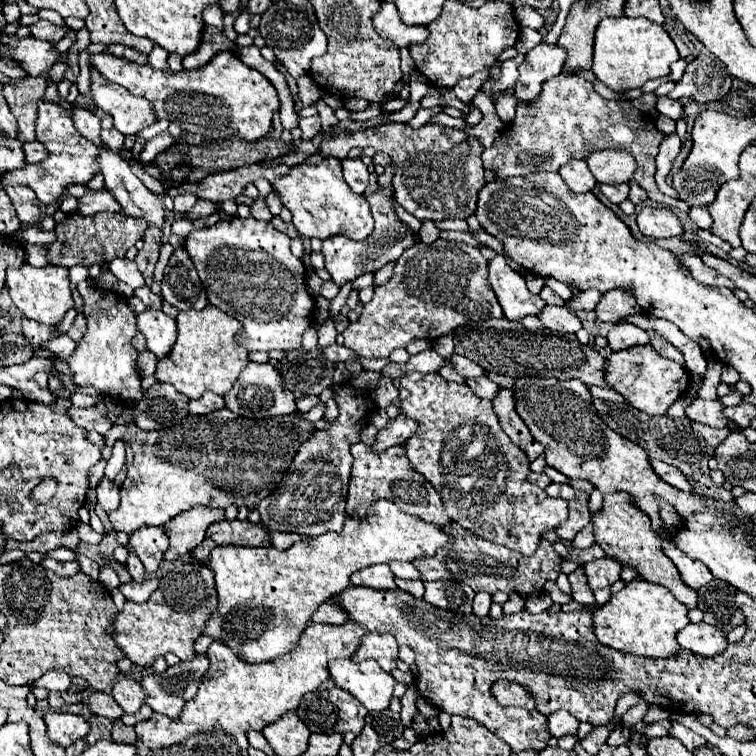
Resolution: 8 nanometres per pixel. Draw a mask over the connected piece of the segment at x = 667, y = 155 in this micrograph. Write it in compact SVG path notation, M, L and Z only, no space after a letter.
M673 133L668 135L661 143L659 153L656 157L657 172L655 181L659 190L665 195L678 199L678 194L675 189L668 185L665 181L665 176L670 172L672 160L674 160L680 152L682 143L677 135Z

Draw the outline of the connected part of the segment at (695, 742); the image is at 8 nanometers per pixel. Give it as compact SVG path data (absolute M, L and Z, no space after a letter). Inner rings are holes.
M673 721L673 727L671 727L671 735L673 737L677 737L689 751L693 751L693 749L697 749L697 747L703 747L703 745L707 745L707 741L701 737L701 735L697 735L697 733L693 733L691 729L687 729L685 725L681 725L681 723L675 723Z

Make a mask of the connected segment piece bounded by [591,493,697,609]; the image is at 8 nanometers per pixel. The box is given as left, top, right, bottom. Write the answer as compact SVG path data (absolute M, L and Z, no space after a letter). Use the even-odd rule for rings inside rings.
M627 493L603 495L603 507L601 511L591 515L591 525L593 525L595 541L603 547L607 555L613 555L621 559L625 565L635 567L641 579L665 585L687 607L693 609L697 605L697 591L691 591L691 587L687 587L683 579L679 579L677 567L661 551L661 541L657 533L651 529L651 519L647 519L647 515L639 511L639 507L635 507L635 501L631 499L631 495Z

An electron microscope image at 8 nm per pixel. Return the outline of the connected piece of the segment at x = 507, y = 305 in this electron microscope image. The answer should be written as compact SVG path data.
M499 253L489 261L489 283L509 321L519 321L525 315L537 315L545 307L545 301L539 295L529 293L525 279L511 269Z

